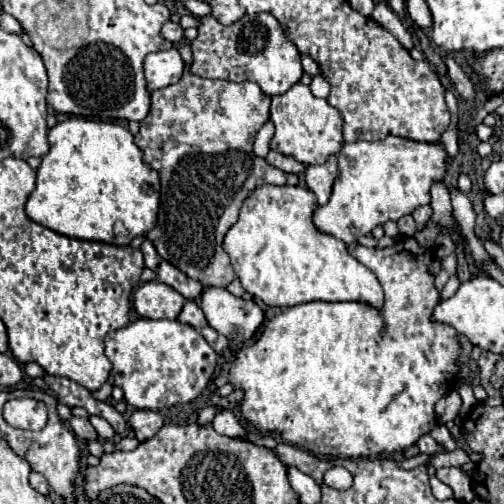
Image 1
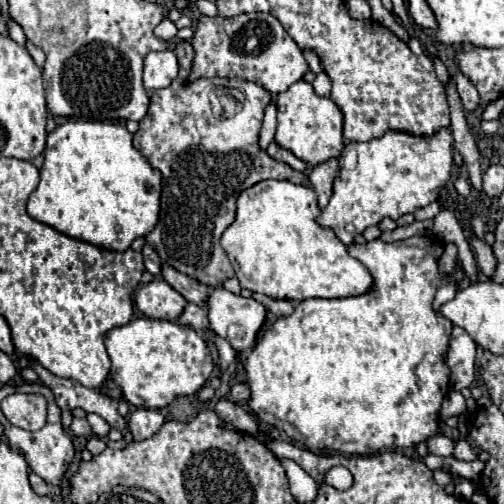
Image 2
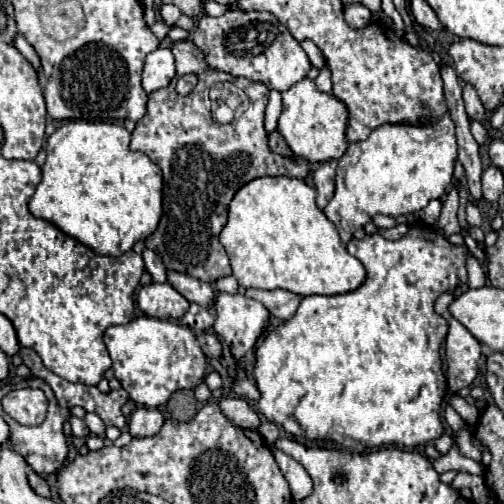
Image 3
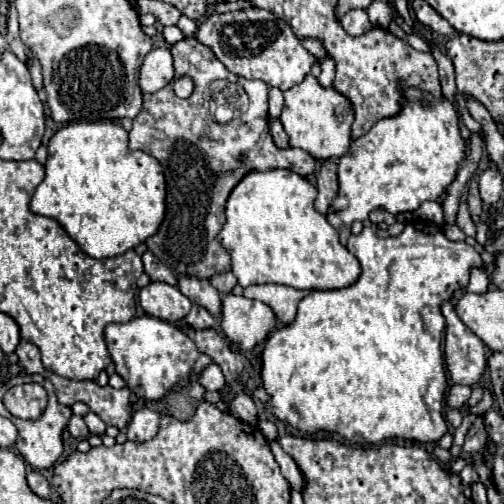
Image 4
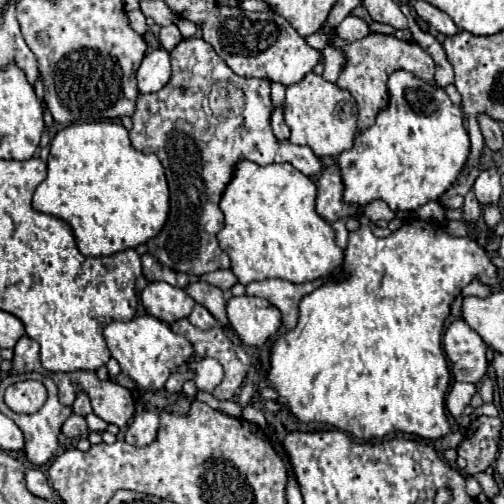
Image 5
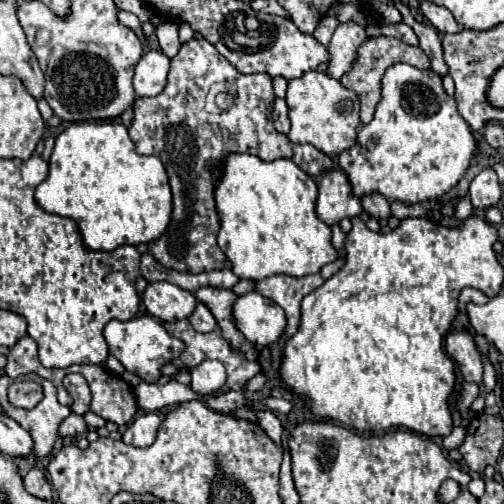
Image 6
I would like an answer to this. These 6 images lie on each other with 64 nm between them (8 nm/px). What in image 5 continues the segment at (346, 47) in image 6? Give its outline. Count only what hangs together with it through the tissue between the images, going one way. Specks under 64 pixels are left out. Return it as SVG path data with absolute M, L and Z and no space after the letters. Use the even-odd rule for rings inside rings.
M346 16L340 26L336 28L336 36L346 40L346 42L352 42L352 40L360 40L364 36L368 36L368 24L364 20L360 20L358 16ZM328 44L324 48L324 74L322 74L324 80L336 82L342 68L344 68L344 52L338 46Z

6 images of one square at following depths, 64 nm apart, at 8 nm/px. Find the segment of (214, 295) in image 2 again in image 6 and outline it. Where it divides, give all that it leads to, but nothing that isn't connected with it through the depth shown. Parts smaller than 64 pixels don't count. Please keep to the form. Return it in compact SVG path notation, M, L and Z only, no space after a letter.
M258 292L244 294L236 300L234 320L246 340L256 346L276 342L286 328L284 310L266 296L260 296Z

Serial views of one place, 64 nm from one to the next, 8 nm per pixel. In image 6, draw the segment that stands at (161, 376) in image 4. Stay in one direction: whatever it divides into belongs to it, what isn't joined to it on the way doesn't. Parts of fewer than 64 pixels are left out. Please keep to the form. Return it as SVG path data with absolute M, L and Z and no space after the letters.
M138 316L126 322L110 320L104 328L104 336L110 354L114 354L126 366L128 372L138 374L144 382L156 382L160 378L160 366L164 366L168 360L174 360L184 350L184 344L178 338L170 336L164 330L162 322L152 316Z

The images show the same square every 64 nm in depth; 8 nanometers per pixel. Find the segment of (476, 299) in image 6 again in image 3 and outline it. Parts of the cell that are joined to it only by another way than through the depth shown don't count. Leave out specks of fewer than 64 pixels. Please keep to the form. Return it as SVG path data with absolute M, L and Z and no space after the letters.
M470 256L466 268L468 268L468 288L482 288L488 280L486 270L482 268L482 264L474 256Z

